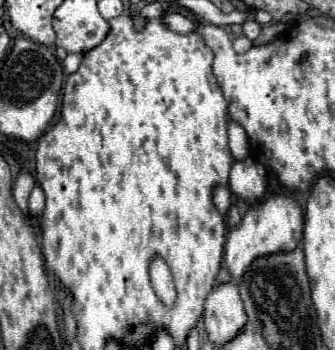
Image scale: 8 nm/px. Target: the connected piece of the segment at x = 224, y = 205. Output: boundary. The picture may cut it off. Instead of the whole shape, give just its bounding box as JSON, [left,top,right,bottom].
[214,192,230,216]

